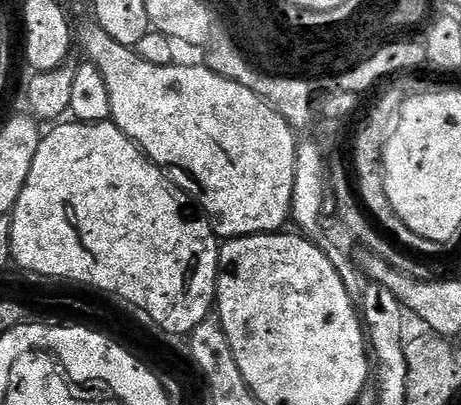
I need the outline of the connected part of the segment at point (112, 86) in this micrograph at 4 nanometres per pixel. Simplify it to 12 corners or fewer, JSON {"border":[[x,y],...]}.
{"border":[[77,29],[110,120],[223,241],[291,219],[299,141],[205,63]]}

